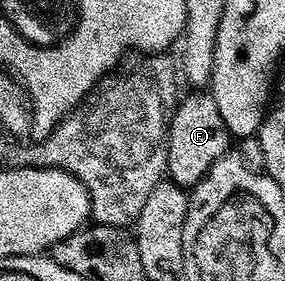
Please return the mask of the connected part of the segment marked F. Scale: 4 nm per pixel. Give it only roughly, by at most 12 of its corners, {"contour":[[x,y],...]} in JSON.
{"contour":[[212,94],[169,121],[167,175],[186,189],[230,150]]}

